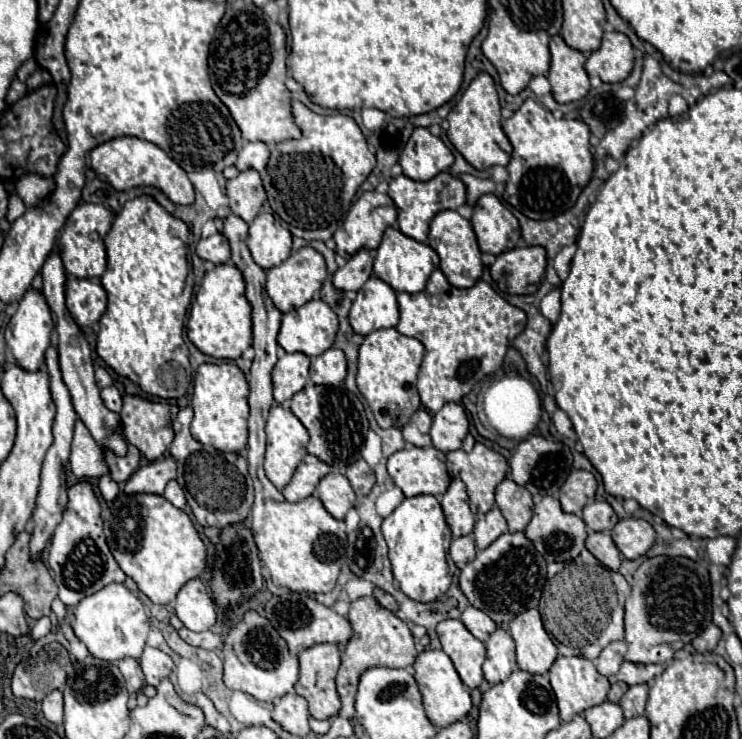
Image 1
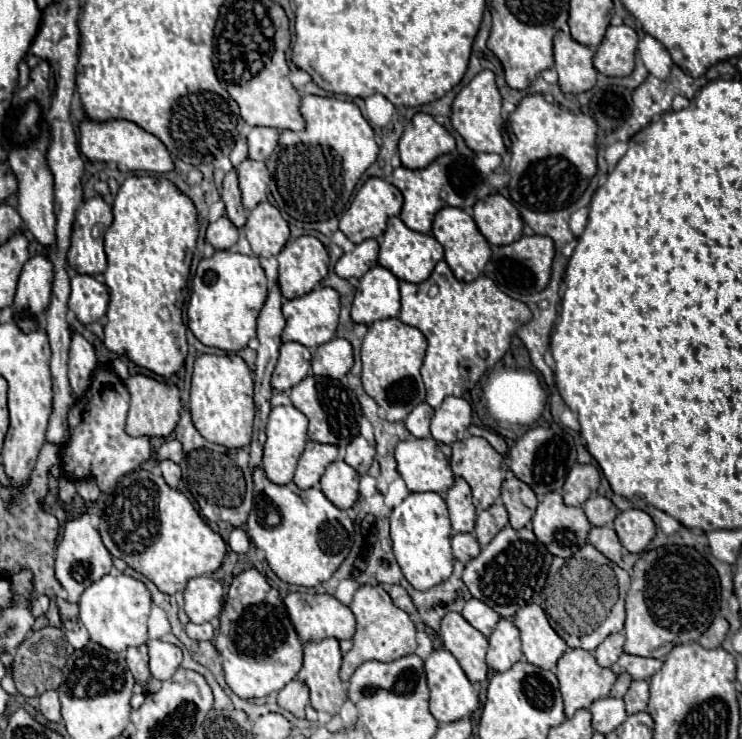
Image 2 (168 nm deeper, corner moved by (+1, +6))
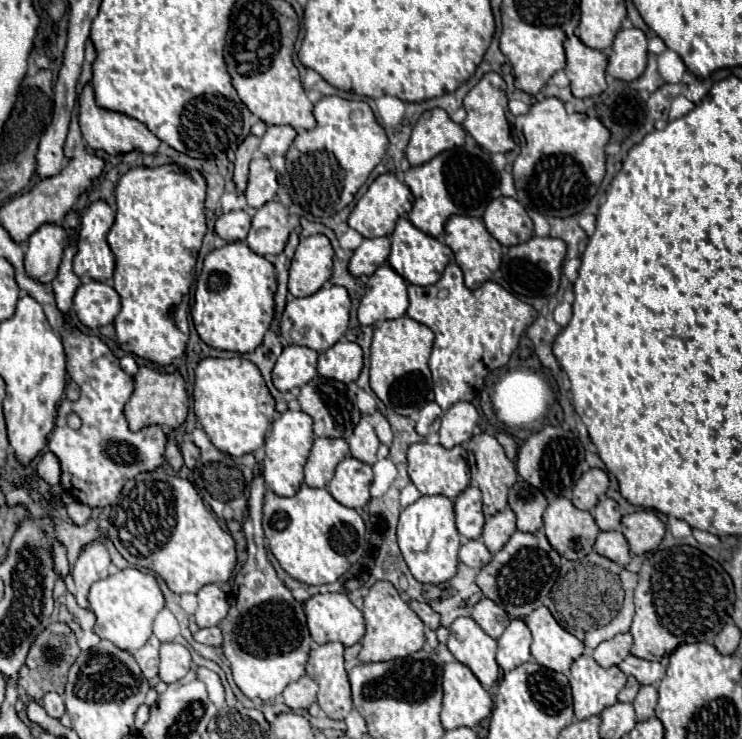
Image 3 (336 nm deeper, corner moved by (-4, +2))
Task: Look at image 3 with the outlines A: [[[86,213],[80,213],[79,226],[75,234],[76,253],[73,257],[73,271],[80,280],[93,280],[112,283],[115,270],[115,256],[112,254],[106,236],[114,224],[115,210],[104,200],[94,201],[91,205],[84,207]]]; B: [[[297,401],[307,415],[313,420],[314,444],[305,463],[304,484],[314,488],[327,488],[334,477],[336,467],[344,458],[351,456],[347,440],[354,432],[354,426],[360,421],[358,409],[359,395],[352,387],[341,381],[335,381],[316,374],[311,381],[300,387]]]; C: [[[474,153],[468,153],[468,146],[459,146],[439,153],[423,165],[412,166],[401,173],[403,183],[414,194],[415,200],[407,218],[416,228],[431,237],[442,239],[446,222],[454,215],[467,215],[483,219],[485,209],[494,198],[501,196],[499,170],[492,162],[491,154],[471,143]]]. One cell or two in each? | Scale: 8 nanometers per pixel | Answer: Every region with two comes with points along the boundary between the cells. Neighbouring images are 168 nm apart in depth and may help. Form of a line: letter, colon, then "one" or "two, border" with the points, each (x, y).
A: one
B: two, border (315, 436), (340, 437), (346, 440)
C: one

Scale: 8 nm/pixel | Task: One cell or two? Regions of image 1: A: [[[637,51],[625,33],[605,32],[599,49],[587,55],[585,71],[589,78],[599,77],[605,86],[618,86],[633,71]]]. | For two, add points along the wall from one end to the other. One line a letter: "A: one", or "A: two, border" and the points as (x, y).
A: one

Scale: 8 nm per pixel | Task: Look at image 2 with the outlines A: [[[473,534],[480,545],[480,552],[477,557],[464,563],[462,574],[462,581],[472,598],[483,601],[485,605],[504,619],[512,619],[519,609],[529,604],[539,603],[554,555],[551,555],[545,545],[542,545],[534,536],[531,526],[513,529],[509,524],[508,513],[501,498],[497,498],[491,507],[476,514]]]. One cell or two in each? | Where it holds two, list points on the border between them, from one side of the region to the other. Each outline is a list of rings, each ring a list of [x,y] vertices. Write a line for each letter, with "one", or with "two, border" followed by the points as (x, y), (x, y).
A: two, border (508, 524), (490, 541), (480, 547)

